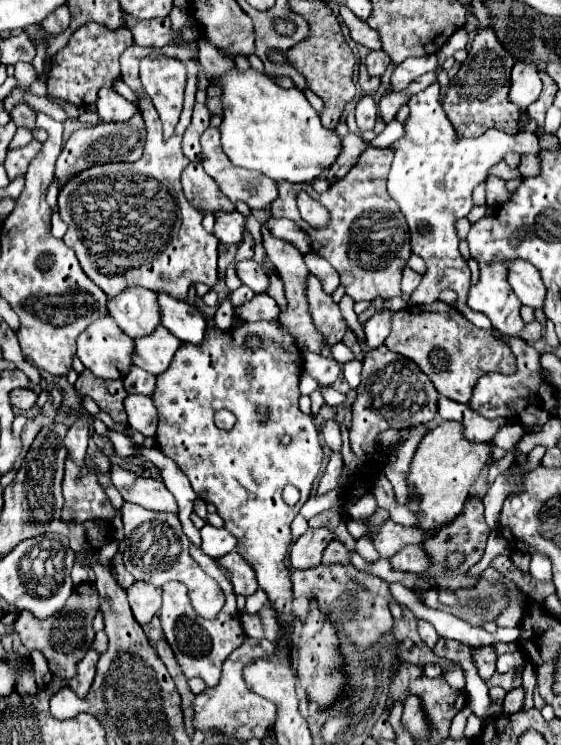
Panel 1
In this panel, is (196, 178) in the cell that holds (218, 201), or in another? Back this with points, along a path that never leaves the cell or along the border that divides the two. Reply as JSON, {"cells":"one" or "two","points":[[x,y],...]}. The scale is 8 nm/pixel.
{"cells":"one","points":[[209,190]]}

